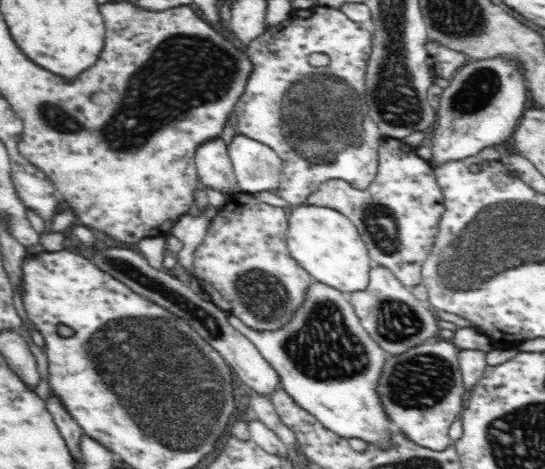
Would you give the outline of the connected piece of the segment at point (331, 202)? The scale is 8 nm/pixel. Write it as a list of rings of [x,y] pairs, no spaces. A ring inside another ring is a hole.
[[[382,136],[378,169],[368,187],[358,189],[345,179],[328,179],[304,204],[328,206],[348,216],[367,246],[372,265],[384,265],[402,285],[421,284],[423,263],[436,246],[437,225],[444,214],[442,189],[433,167],[403,140]]]

